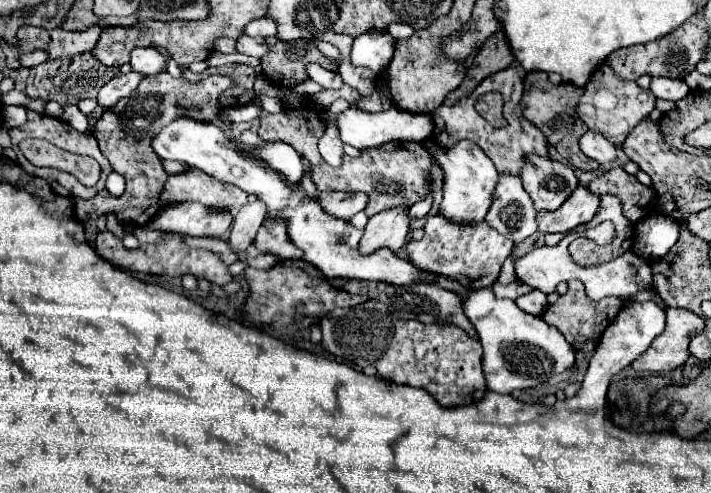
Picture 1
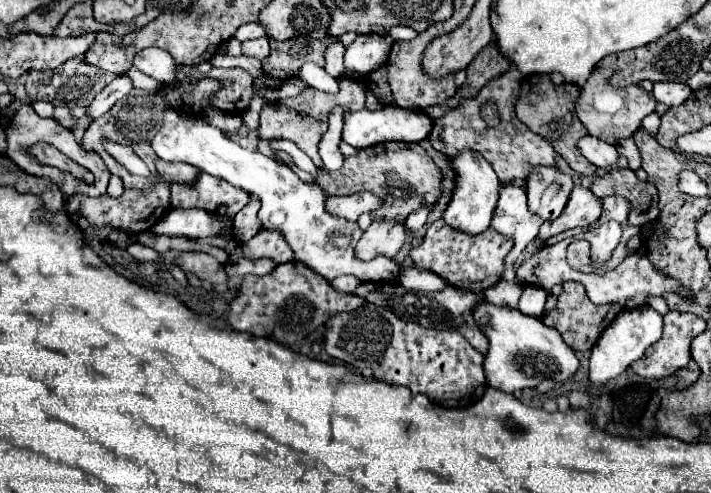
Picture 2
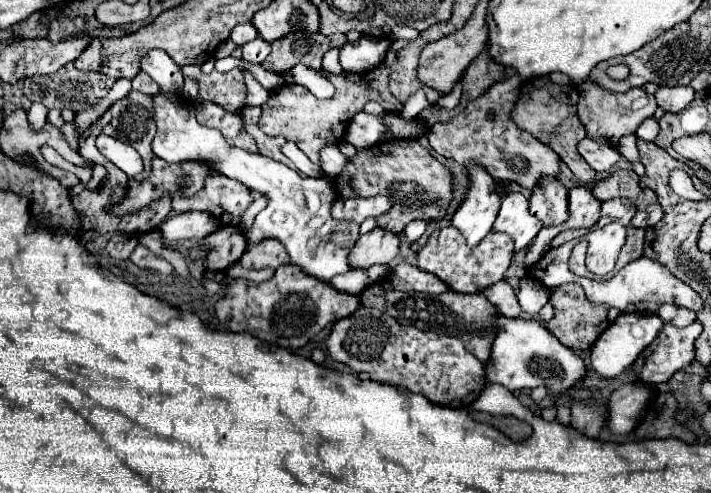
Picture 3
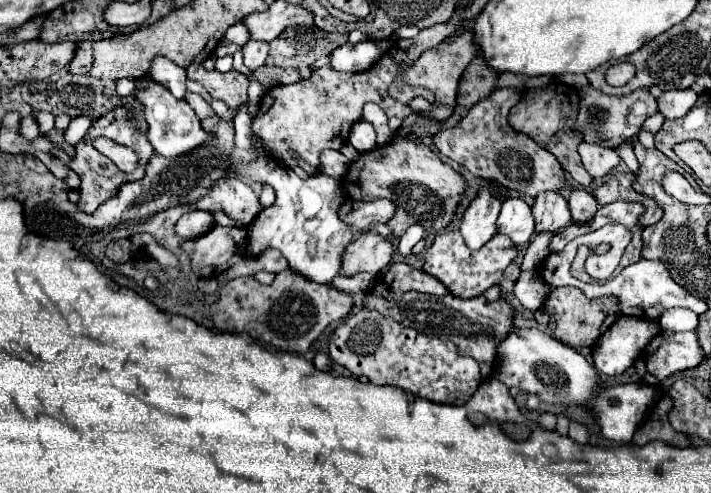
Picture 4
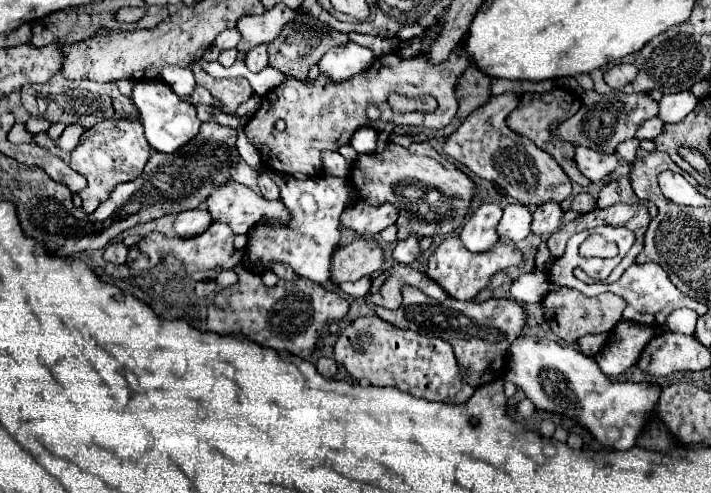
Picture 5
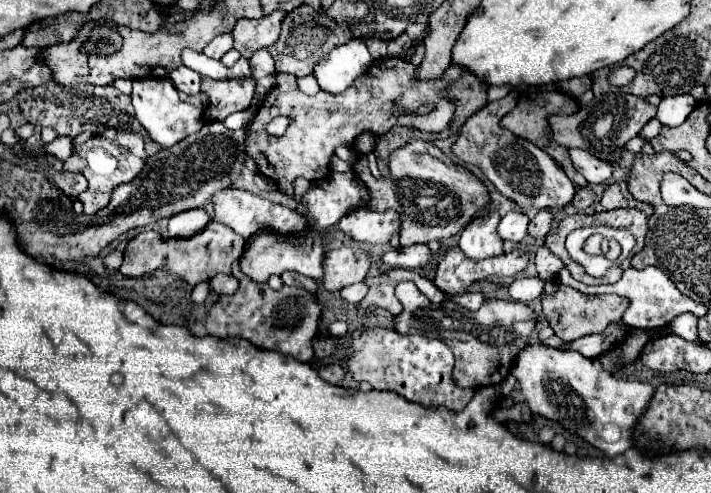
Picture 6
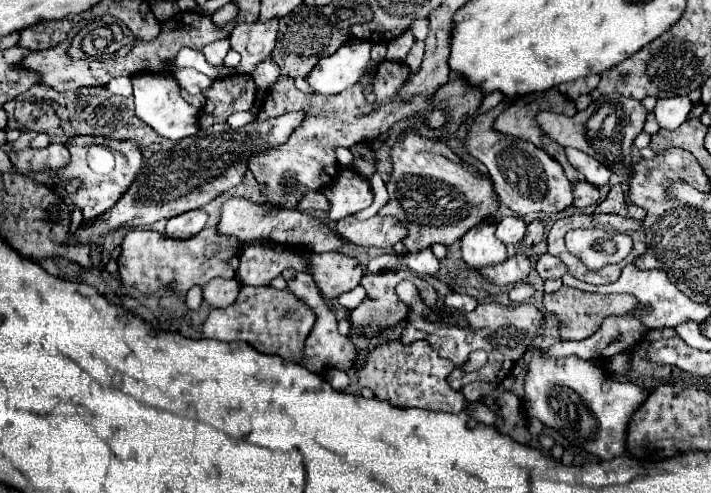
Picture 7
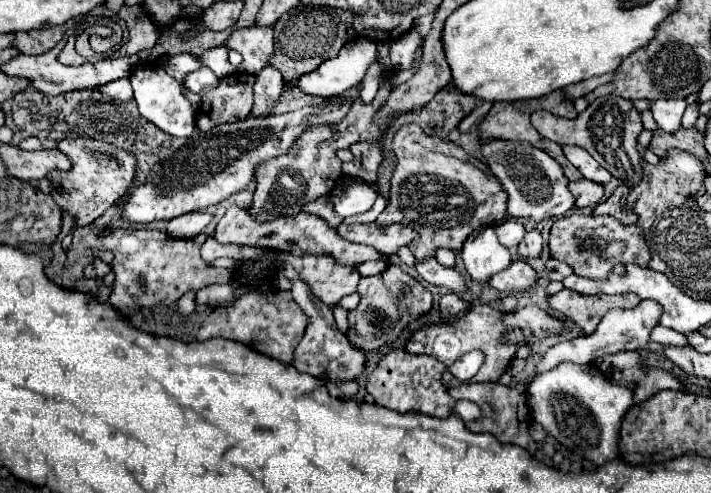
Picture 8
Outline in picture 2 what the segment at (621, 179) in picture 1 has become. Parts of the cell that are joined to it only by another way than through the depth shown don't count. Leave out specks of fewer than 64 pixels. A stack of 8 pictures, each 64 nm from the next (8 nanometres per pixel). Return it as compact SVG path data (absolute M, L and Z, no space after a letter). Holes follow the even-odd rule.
M612 168L608 174L598 176L590 188L598 198L624 196L632 202L630 224L646 226L656 222L660 216L658 192L652 184L638 180L638 176L628 168Z

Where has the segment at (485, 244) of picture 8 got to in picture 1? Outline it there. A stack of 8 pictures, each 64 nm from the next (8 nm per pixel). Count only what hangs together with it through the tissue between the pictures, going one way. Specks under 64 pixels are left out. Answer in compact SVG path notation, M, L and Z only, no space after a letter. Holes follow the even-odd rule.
M428 140L426 146L428 146L426 150L440 162L444 170L444 200L440 206L440 214L456 224L484 222L492 206L494 188L498 184L498 172L494 164L488 160L488 156L484 156L484 152L468 140L462 140L460 144L456 144L456 148L450 148L448 152L444 152L444 148L436 148L432 140Z

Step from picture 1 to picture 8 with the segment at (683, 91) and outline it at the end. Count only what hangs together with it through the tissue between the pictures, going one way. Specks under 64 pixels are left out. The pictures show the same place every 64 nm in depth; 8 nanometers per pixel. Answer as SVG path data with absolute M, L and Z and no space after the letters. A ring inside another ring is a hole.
M656 100L650 104L650 110L660 130L676 132L680 128L680 120L686 110L686 102L684 100Z

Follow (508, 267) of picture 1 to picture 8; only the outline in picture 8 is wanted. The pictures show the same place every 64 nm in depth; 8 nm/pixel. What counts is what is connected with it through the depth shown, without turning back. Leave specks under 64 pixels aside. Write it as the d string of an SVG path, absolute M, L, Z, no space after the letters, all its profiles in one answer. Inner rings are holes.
M508 218L508 220L500 222L500 224L496 224L494 230L496 230L496 234L498 234L502 246L506 246L506 248L518 246L518 244L522 242L524 234L526 234L524 224L522 224L520 220L516 220L516 218Z

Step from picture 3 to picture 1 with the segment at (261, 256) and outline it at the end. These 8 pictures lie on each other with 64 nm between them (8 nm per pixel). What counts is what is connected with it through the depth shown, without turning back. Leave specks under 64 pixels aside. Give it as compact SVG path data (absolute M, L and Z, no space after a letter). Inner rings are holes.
M264 220L254 238L254 246L264 254L274 254L278 260L300 258L300 250L288 240L280 220Z

